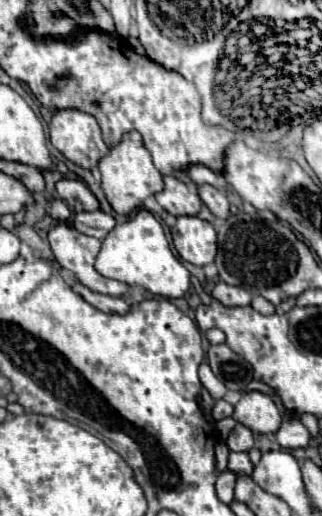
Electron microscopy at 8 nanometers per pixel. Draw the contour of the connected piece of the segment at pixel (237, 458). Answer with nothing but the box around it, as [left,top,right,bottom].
[228,453,254,475]

